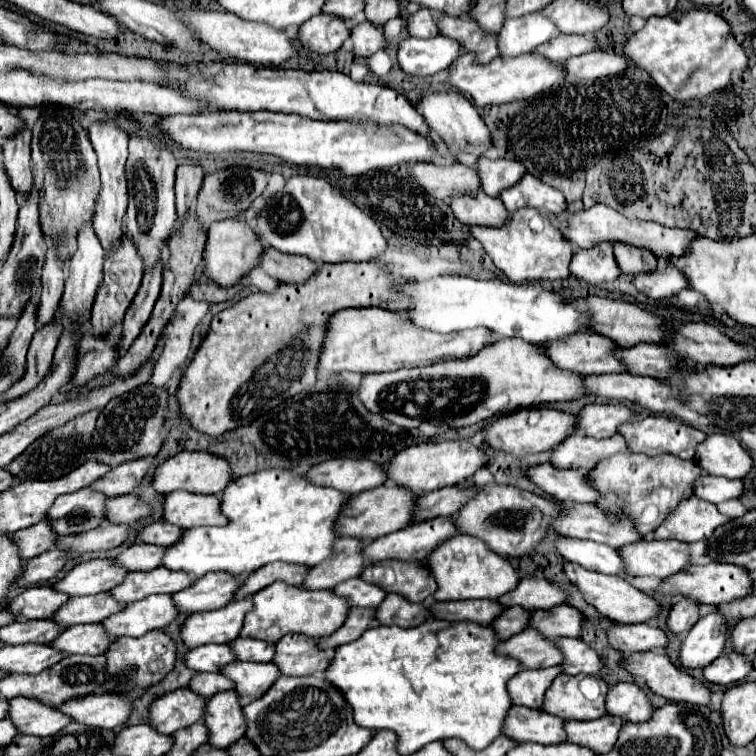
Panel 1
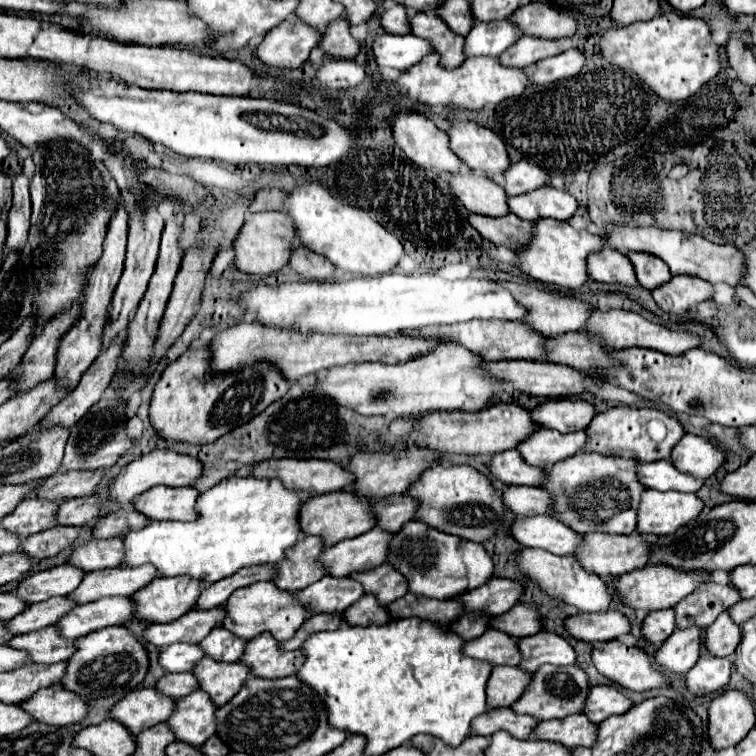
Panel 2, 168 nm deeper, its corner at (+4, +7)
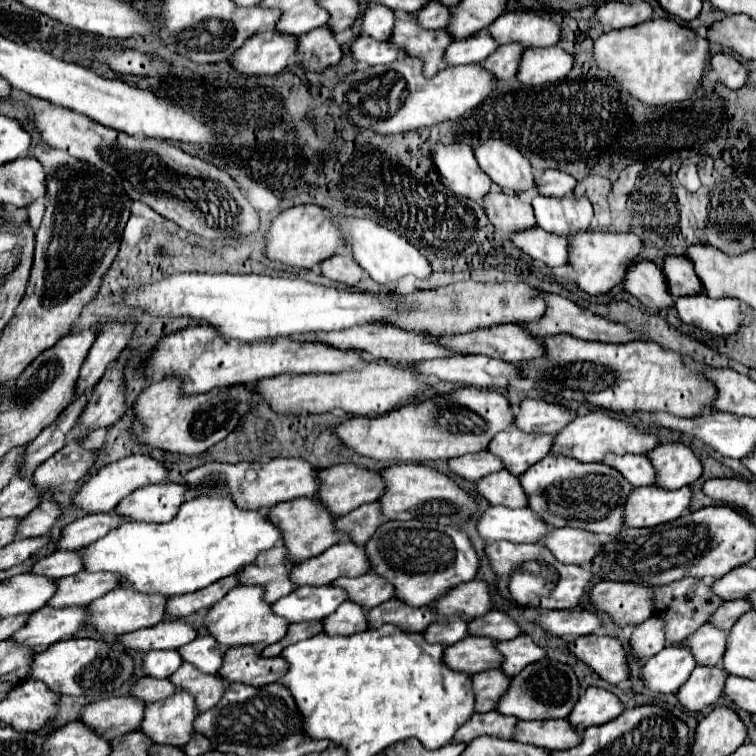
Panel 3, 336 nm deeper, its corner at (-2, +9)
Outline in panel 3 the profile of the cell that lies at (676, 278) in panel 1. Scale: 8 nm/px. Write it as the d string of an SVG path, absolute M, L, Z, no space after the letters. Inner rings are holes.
M697 294L687 298L677 298L675 308L685 324L697 326L715 336L725 336L725 338L733 336L741 326L739 320L741 302L735 298L713 300L707 294Z

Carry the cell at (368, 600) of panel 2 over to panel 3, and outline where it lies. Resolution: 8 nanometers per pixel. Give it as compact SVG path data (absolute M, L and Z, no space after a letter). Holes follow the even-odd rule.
M349 600L343 602L343 606L335 610L335 614L329 614L327 618L323 618L323 634L329 634L329 636L351 636L367 628L369 626L365 620L365 612L361 610L361 606Z

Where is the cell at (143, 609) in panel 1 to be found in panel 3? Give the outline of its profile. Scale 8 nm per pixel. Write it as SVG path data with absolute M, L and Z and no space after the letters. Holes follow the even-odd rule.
M43 606L35 610L27 624L19 628L9 640L19 646L27 646L29 650L43 650L59 640L69 640L85 626L87 610L85 608L49 608Z

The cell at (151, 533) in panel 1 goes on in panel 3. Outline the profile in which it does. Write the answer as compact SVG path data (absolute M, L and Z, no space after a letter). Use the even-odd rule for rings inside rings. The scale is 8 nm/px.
M115 512L87 514L83 518L73 520L71 524L67 524L61 530L61 538L55 544L55 548L57 550L79 550L83 546L89 546L91 542L95 542L103 534L107 534L109 530L113 530L121 522L123 522L123 518L117 516Z

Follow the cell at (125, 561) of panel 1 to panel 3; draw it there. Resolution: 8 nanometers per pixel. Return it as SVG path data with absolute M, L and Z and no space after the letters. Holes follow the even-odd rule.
M53 552L51 556L41 558L39 562L35 562L29 568L29 574L39 574L39 576L47 576L47 578L63 578L63 576L71 576L81 572L81 564L79 564L79 554L77 552Z

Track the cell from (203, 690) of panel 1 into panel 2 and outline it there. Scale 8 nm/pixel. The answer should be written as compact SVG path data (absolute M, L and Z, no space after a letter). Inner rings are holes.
M185 672L185 674L165 674L159 678L157 686L159 692L163 692L165 696L171 698L183 698L189 692L195 692L199 688L199 680L193 672Z

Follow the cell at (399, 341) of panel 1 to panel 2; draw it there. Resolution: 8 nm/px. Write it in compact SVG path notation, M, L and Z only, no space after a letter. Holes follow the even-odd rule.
M257 320L249 324L237 324L219 332L213 340L213 368L217 372L237 370L239 366L253 364L253 360L271 360L289 380L299 380L309 376L321 368L343 366L349 362L385 362L385 364L399 364L413 360L417 356L425 356L433 352L443 340L439 338L423 338L423 336L339 336L339 334L323 334L323 332L299 332L299 330L283 330L265 326Z

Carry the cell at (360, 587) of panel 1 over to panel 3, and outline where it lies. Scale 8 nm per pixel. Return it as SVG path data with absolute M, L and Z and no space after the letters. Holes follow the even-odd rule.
M331 584L327 586L303 586L271 604L271 612L285 618L287 622L311 622L323 620L337 610L341 602L347 600L345 590Z

